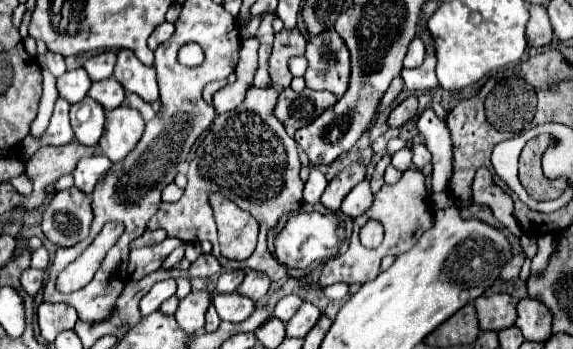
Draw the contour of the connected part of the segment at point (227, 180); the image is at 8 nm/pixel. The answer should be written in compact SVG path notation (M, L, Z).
M281 30L275 34L273 52L269 58L269 72L273 86L271 88L251 88L247 92L247 98L241 106L237 106L229 114L219 114L213 120L213 126L207 130L207 136L201 140L199 148L195 150L193 160L189 162L187 170L187 188L181 200L173 204L161 204L157 214L147 224L147 230L159 230L163 228L167 236L177 236L183 242L213 242L213 254L219 256L217 246L217 224L213 218L213 210L209 206L209 194L213 190L221 192L225 198L229 198L233 204L237 204L241 210L247 210L253 214L253 218L259 220L259 244L255 252L241 262L233 262L229 258L221 258L221 266L227 270L235 268L251 268L265 272L271 280L287 278L285 266L281 266L271 252L267 250L267 230L277 224L277 220L285 214L297 212L303 204L303 182L299 178L299 156L297 156L297 144L291 136L287 136L283 124L273 116L273 106L277 102L279 88L285 88L291 84L291 74L287 68L287 60L291 56L303 56L307 40L299 34L299 30Z

